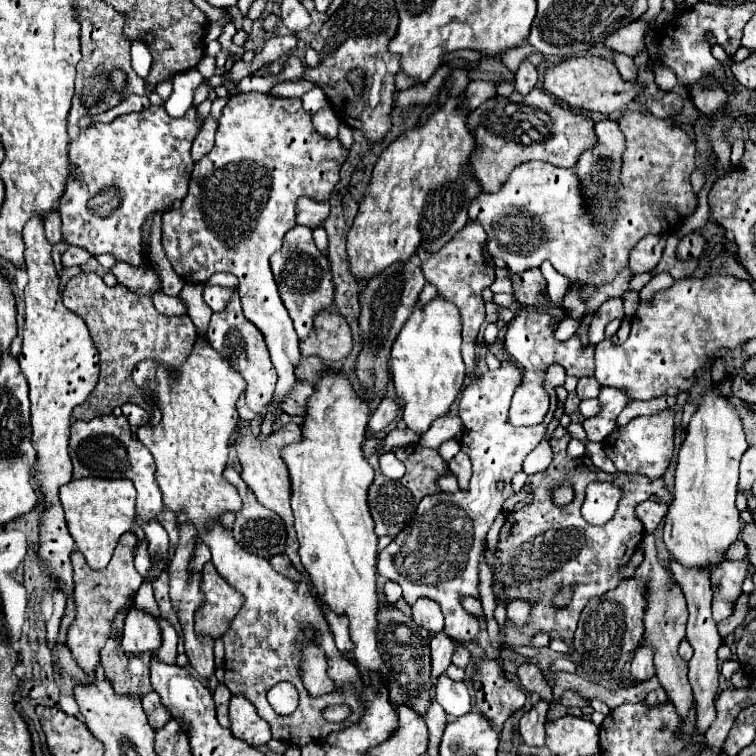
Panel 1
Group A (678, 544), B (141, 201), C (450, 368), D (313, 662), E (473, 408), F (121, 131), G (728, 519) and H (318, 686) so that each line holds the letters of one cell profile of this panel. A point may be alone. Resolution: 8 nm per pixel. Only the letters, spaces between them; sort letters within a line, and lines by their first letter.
A G
B F
C
D H
E

